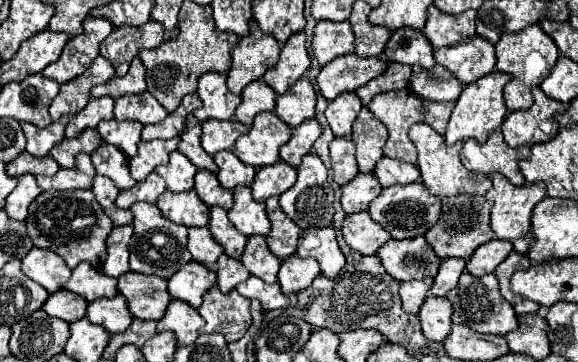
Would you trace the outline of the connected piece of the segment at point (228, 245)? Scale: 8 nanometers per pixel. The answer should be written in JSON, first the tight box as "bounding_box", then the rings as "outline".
{"bounding_box":[209,207,247,259],"outline":[[[211,207],[211,215],[209,215],[209,231],[213,235],[213,239],[225,249],[225,253],[229,257],[237,257],[241,259],[241,253],[245,249],[247,237],[241,235],[235,225],[227,219],[227,211],[223,207]]]}

